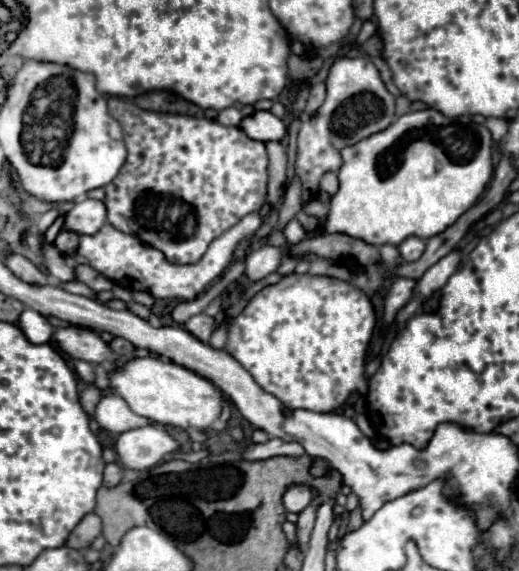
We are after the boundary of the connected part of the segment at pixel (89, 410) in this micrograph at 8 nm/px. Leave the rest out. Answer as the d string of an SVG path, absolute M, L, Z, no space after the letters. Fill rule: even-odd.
M88 386L88 388L84 388L82 394L80 394L80 404L82 404L82 408L84 408L84 412L86 412L88 416L94 414L94 408L96 408L98 400L100 400L100 390L98 390L96 386Z

